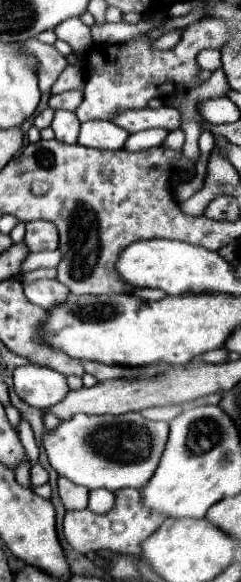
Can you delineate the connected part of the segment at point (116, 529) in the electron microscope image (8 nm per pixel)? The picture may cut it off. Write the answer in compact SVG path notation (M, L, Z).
M133 488L117 490L115 492L117 502L115 508L107 514L93 514L91 510L73 510L65 514L65 540L69 546L81 554L87 552L99 552L99 550L115 550L121 554L131 554L131 556L143 556L141 554L141 542L149 538L161 524L161 516L153 516L149 508L141 508L141 492Z

